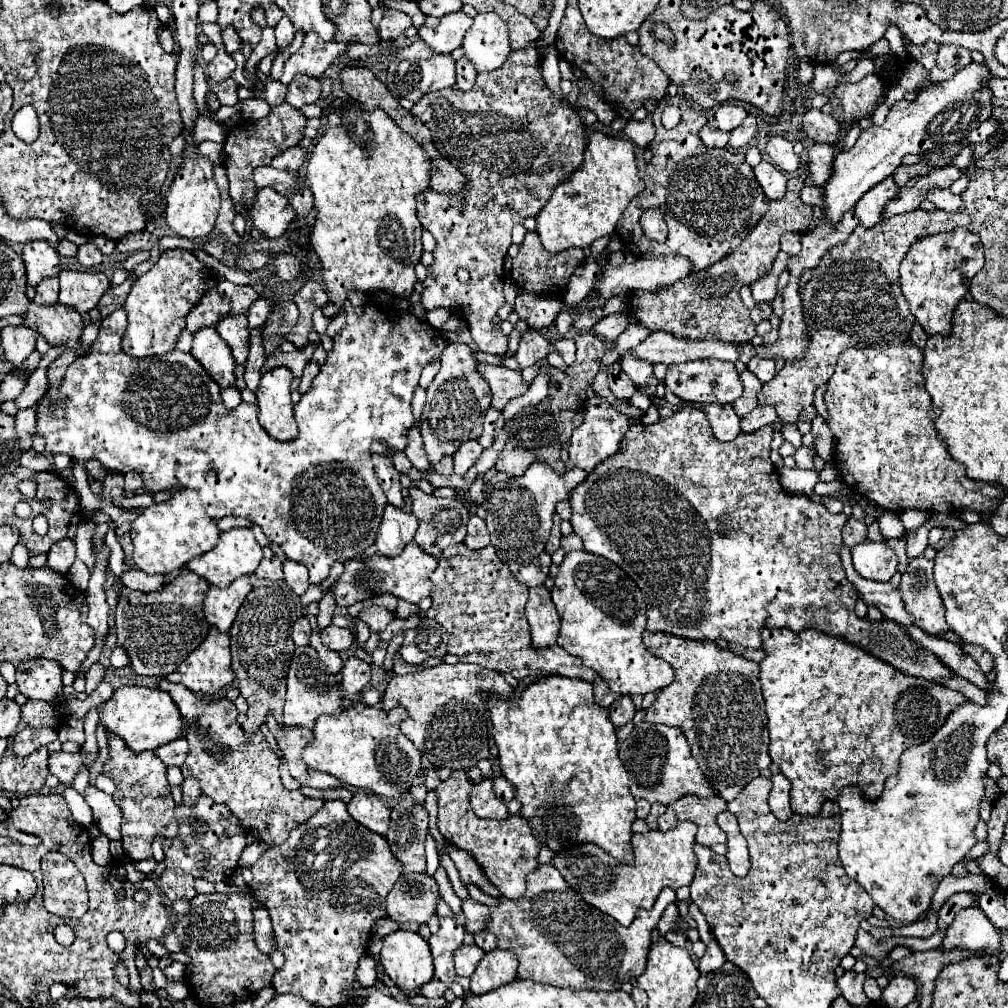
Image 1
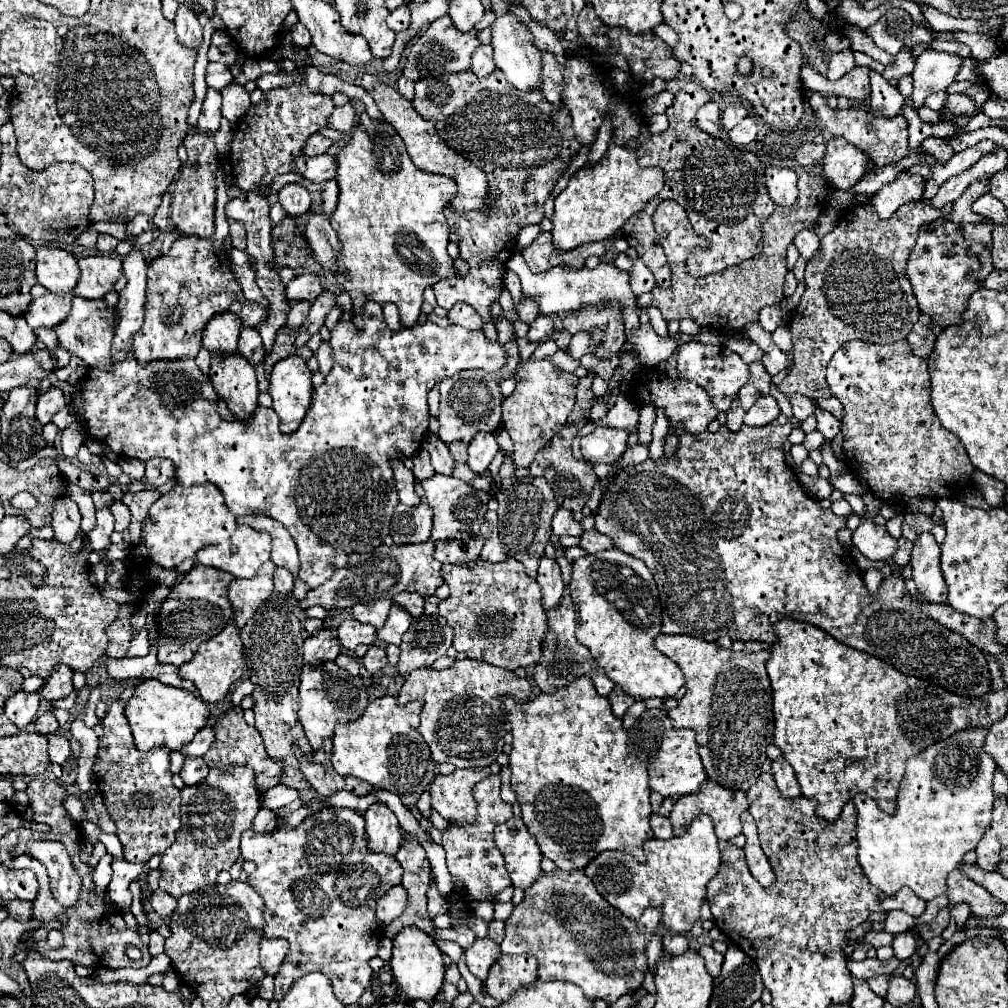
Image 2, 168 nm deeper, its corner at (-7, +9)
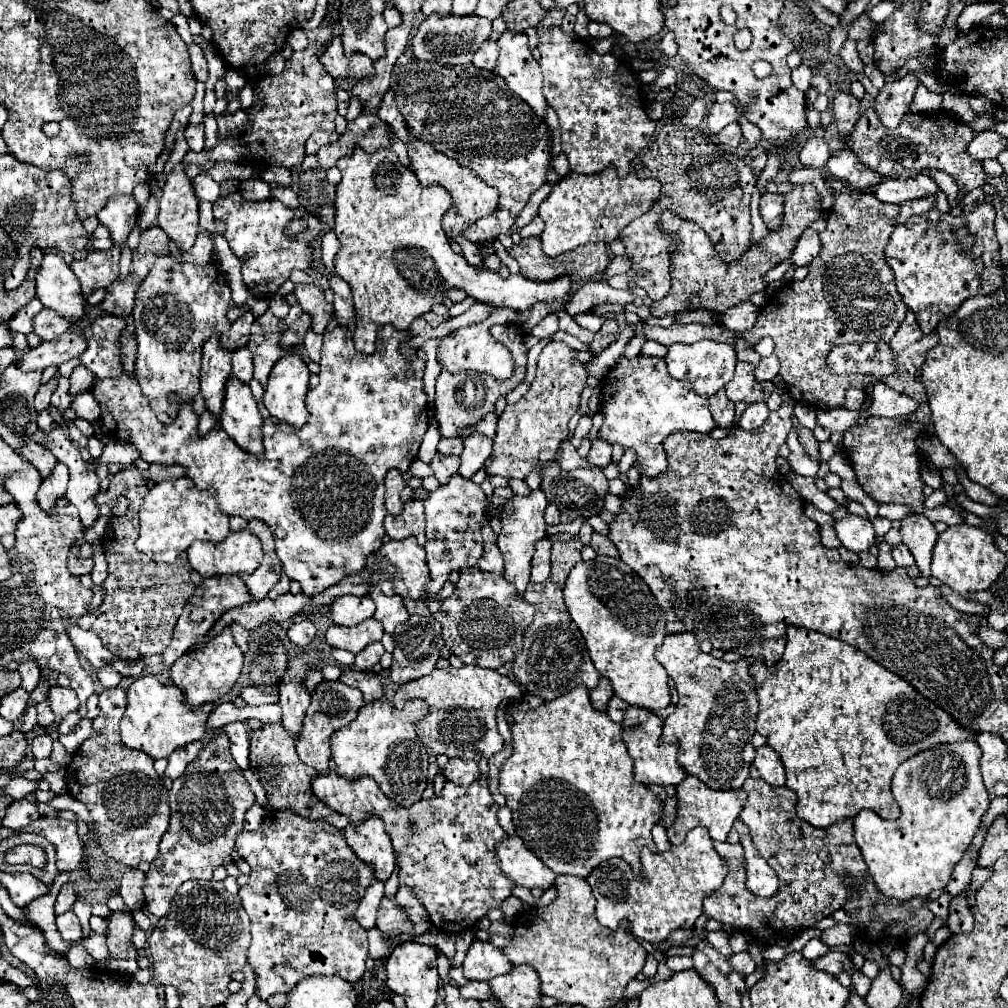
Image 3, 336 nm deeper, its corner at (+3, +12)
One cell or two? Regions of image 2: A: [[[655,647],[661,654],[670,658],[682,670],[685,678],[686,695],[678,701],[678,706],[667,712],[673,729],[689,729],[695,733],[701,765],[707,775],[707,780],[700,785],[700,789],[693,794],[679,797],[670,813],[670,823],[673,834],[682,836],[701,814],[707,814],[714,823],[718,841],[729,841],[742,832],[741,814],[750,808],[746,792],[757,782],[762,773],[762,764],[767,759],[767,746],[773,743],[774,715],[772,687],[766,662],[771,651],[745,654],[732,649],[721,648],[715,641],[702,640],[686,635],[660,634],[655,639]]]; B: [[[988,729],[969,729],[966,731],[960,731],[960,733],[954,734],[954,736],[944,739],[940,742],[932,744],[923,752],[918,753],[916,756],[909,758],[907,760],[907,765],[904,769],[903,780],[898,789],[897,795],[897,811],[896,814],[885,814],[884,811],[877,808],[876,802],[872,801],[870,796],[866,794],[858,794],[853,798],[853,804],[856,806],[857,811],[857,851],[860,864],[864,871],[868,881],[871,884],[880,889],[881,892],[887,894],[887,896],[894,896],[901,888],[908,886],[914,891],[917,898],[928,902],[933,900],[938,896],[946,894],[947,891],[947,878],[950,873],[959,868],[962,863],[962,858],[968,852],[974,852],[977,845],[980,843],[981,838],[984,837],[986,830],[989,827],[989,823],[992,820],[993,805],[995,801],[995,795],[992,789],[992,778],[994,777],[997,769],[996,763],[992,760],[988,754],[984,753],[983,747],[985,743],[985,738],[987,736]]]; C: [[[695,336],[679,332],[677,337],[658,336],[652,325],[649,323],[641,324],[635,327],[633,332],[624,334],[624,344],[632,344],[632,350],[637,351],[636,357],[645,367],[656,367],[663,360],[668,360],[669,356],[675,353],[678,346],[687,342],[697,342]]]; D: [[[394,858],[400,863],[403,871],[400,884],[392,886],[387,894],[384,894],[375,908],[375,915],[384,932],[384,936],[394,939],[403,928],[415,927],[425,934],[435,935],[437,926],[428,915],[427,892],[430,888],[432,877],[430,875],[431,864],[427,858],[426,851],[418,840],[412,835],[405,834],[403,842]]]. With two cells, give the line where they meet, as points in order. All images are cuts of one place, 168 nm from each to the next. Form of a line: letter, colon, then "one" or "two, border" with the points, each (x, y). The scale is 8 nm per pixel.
A: two, border (707, 779), (716, 781), (723, 787), (738, 789), (744, 793)
B: one
C: one
D: two, border (401, 884), (406, 895), (404, 909), (383, 929)

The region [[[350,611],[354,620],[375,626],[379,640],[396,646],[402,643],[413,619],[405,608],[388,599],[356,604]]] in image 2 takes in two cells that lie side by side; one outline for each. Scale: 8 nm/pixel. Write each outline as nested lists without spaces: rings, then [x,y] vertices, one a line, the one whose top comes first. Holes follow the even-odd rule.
[[[379,599],[372,602],[356,604],[350,609],[352,617],[362,624],[372,624],[377,629],[384,626],[392,607],[393,600]]]
[[[393,602],[384,626],[377,629],[377,638],[388,644],[399,646],[402,643],[404,632],[411,626],[412,619],[412,615],[405,608]]]

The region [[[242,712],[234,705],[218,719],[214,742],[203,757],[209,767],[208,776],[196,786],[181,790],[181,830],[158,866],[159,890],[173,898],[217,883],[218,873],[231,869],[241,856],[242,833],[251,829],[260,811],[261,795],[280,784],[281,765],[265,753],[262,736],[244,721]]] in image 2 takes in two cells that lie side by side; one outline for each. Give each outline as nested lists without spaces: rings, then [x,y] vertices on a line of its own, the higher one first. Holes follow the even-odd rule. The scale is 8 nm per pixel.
[[[234,705],[218,719],[214,726],[214,742],[210,750],[204,754],[203,759],[209,769],[219,768],[219,770],[228,770],[228,768],[233,766],[248,766],[253,768],[256,776],[256,785],[263,794],[268,789],[280,784],[281,765],[278,762],[274,762],[265,753],[262,736],[260,736],[255,726],[250,726],[244,721],[242,712],[243,710],[238,705]]]
[[[233,766],[232,768],[228,768],[228,770],[219,770],[219,768],[209,769],[208,776],[205,776],[199,784],[196,786],[184,786],[181,790],[181,830],[176,832],[175,841],[172,846],[164,852],[162,855],[162,859],[160,860],[160,865],[158,866],[158,870],[160,871],[160,882],[158,882],[159,890],[162,892],[166,892],[166,894],[170,894],[173,898],[180,898],[183,894],[190,894],[191,892],[195,892],[196,890],[202,888],[203,886],[211,885],[217,883],[217,876],[219,872],[228,871],[231,869],[231,866],[235,864],[235,862],[240,858],[240,842],[242,833],[245,830],[251,829],[251,824],[260,811],[261,808],[261,795],[262,793],[258,790],[258,786],[255,782],[255,772],[253,768],[248,766]]]

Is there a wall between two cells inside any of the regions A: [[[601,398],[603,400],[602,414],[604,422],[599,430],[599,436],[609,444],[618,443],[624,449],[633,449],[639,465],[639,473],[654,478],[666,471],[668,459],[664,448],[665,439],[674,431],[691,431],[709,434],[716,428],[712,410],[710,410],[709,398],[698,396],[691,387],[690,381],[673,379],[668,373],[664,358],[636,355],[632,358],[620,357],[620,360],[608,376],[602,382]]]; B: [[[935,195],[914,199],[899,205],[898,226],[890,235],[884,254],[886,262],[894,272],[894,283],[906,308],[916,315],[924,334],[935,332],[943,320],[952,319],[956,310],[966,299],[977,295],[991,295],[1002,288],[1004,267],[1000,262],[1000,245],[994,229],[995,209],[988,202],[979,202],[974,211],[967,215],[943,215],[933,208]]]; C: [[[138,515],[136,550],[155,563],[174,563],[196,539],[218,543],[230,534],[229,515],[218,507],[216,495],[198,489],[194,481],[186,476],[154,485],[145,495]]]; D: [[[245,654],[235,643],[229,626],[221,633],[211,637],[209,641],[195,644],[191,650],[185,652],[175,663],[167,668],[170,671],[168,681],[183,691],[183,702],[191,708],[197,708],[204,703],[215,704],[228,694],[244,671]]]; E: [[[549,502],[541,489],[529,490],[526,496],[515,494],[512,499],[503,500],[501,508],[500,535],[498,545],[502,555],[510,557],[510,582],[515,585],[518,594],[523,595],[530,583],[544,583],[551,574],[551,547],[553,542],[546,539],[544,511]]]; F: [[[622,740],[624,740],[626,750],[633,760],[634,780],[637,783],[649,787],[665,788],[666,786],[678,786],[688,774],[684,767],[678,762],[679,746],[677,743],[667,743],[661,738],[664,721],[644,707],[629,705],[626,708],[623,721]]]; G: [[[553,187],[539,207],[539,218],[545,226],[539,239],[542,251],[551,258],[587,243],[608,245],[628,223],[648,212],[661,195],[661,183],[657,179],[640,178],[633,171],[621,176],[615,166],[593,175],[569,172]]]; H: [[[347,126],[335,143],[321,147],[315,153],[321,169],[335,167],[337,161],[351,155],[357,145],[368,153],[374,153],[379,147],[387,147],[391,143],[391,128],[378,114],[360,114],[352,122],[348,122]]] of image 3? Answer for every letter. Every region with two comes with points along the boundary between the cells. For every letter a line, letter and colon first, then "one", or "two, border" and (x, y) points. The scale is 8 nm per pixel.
A: one
B: two, border (933, 208), (930, 208), (924, 214), (910, 216), (899, 224)
C: one
D: one
E: two, border (545, 537), (542, 537), (534, 546), (530, 562), (529, 579), (531, 582)
F: one
G: one
H: one

